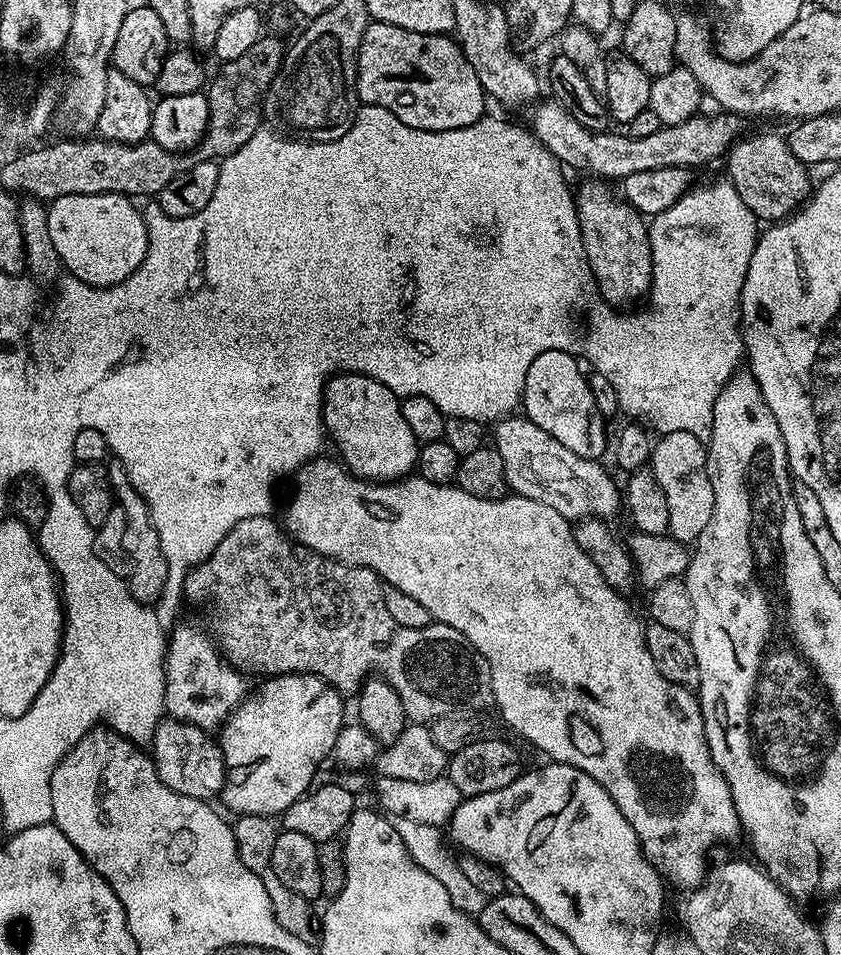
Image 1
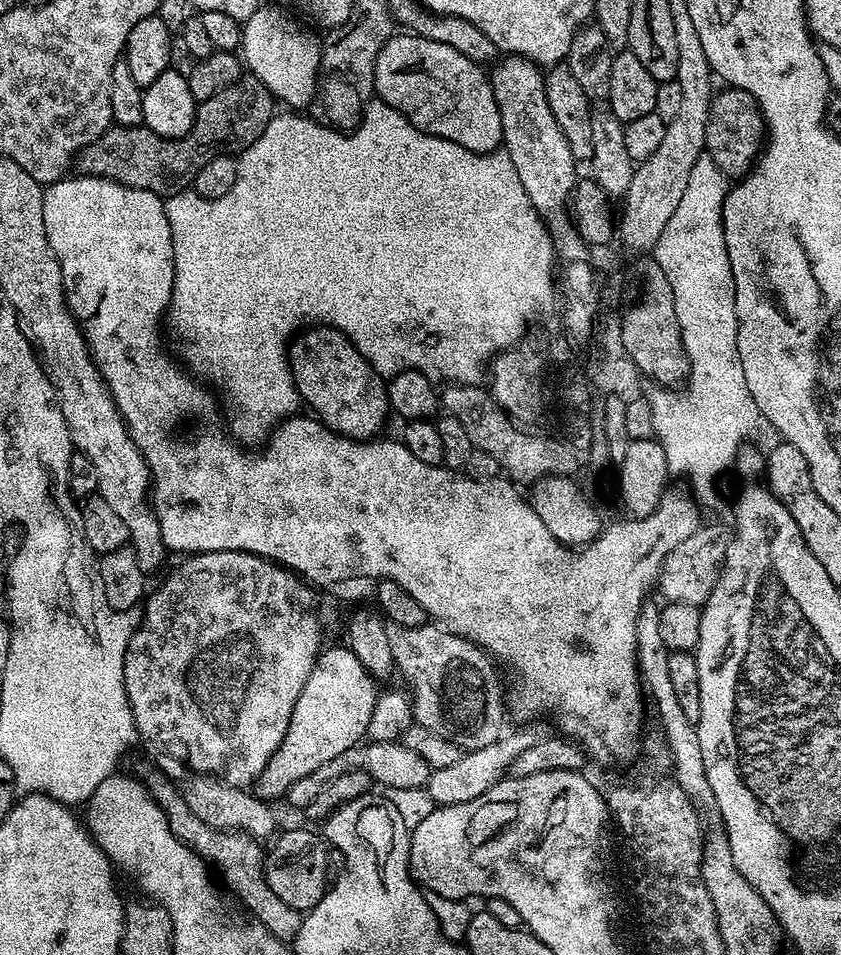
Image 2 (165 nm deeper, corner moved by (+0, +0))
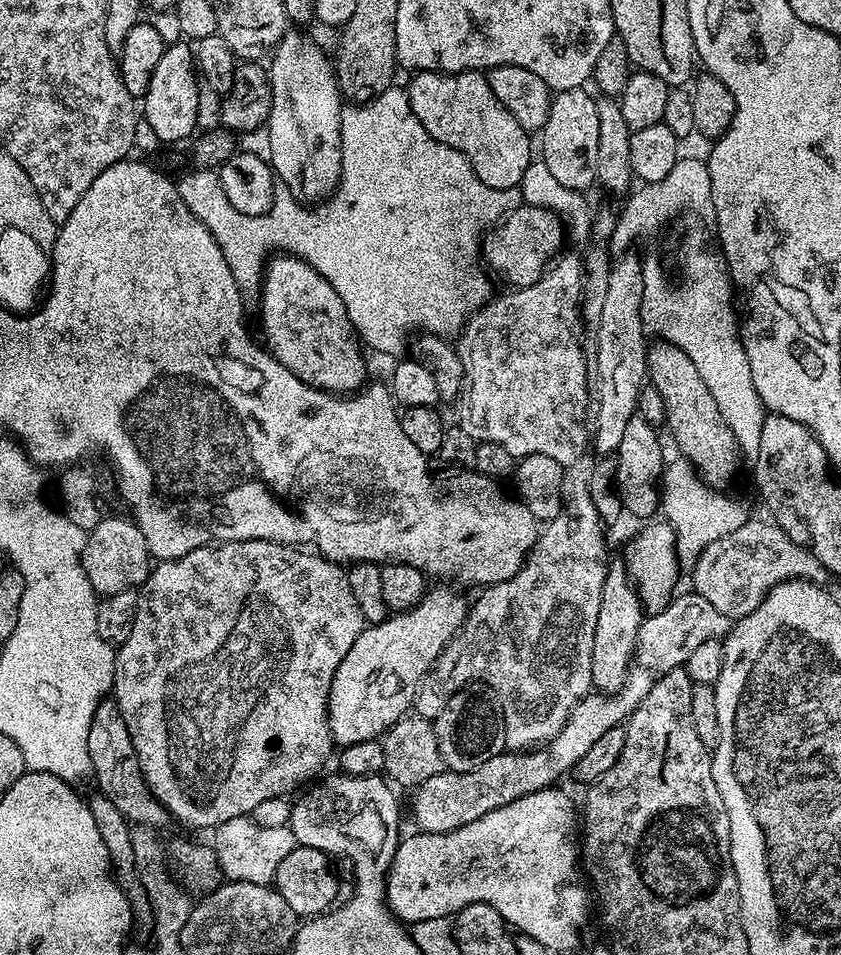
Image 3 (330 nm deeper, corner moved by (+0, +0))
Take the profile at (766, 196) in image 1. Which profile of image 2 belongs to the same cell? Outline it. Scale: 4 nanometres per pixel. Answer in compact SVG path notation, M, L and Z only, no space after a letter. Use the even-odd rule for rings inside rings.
M724 86L713 95L710 114L706 118L706 142L704 150L707 159L722 170L729 178L743 178L752 171L766 143L766 121L760 115L760 103L741 88Z

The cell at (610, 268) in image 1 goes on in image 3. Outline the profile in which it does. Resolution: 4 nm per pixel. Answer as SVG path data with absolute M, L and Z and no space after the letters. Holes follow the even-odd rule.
M657 339L652 343L647 345L647 379L651 387L662 394L662 402L666 402L664 424L672 431L673 442L680 447L679 455L691 461L708 484L723 489L724 483L735 474L736 467L742 464L740 447L736 445L734 434L724 425L718 402L714 402L714 394L710 394L706 382L702 382L702 374L698 374L688 355L669 340Z

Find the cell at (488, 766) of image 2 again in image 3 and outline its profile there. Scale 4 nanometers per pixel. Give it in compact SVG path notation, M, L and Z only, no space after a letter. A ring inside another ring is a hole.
M693 592L681 594L675 595L661 611L647 615L640 624L632 660L620 689L614 693L590 692L579 700L548 748L525 752L506 750L472 771L445 770L420 784L413 793L412 802L417 829L446 833L467 822L474 822L490 810L508 805L527 793L551 787L562 774L568 774L573 769L607 730L625 723L632 716L662 675L681 667L695 647L710 639L721 639L731 631L731 619L715 609L706 598Z

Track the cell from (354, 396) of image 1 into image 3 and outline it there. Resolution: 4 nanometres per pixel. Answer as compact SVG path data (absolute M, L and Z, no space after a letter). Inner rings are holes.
M273 255L264 269L264 278L258 289L259 296L260 328L268 335L267 351L278 362L282 362L290 374L313 388L321 388L333 394L352 394L365 387L364 356L360 353L362 341L350 322L350 314L346 314L346 306L342 306L342 298L338 298L334 286L330 286L330 282L326 282L318 270L297 256Z

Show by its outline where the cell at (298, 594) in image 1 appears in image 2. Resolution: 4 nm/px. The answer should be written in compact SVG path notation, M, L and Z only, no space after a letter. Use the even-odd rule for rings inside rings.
M432 622L421 628L403 628L392 624L390 631L396 667L399 675L404 675L405 682L409 684L407 687L410 689L415 723L434 730L434 734L442 734L442 738L453 740L462 750L488 746L501 737L506 728L504 700L500 697L500 680L496 677L495 668L497 665L490 659L489 653L476 647L471 640L463 640Z

